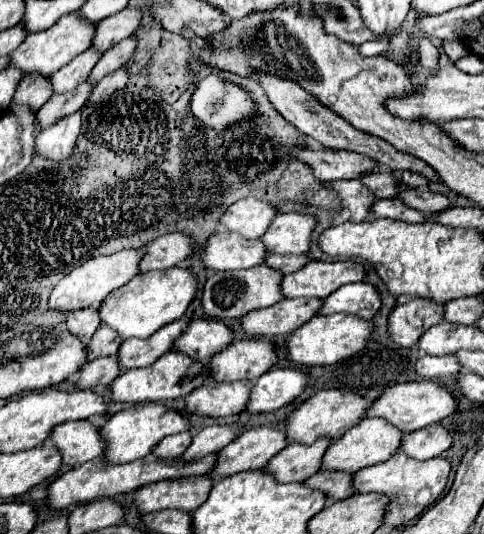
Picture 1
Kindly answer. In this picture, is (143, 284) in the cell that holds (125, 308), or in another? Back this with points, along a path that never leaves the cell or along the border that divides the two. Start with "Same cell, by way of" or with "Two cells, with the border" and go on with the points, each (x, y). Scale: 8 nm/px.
Same cell, by way of (145, 295)

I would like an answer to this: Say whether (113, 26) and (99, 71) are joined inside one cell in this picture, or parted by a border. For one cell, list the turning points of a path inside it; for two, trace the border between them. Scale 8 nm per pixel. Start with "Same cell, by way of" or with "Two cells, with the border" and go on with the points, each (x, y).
Two cells, with the border (102, 55), (109, 48), (115, 46), (115, 44), (119, 44), (121, 40), (125, 40), (125, 38), (129, 38), (129, 36), (134, 35)

